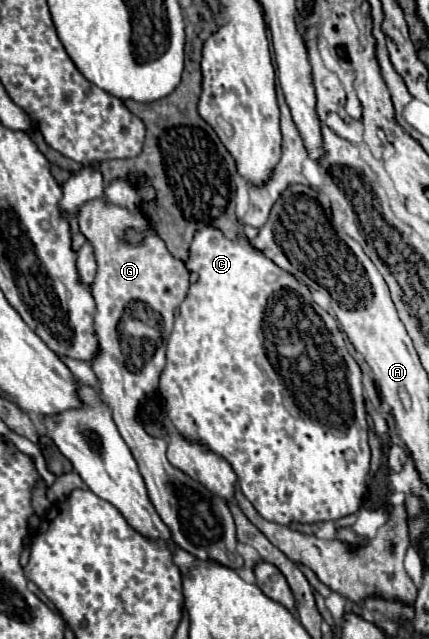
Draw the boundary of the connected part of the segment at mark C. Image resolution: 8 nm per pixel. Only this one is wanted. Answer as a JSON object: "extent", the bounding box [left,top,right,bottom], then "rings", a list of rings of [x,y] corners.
{"extent":[160,228,370,524],"rings":[[[216,228],[198,230],[188,252],[186,268],[198,272],[198,282],[194,282],[180,304],[180,316],[174,322],[172,336],[166,350],[166,368],[160,376],[160,394],[164,398],[166,416],[172,420],[178,432],[190,440],[198,440],[222,458],[226,458],[232,470],[238,476],[238,486],[252,506],[262,514],[262,518],[276,524],[290,522],[320,522],[320,520],[338,520],[346,514],[352,514],[360,508],[366,494],[366,474],[370,466],[370,448],[368,448],[368,426],[366,426],[366,408],[362,396],[362,372],[356,360],[348,354],[344,336],[338,330],[338,320],[322,310],[310,296],[306,284],[298,282],[292,274],[278,268],[262,252],[254,250],[248,242],[228,240]]]}

